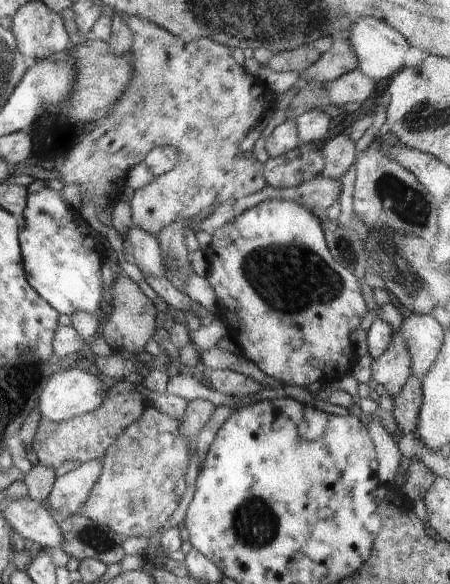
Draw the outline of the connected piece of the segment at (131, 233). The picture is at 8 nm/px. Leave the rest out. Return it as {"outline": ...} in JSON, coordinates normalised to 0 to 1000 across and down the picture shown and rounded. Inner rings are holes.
{"outline":[[[296,384],[269,409],[273,414],[284,413],[293,420],[296,433],[289,445],[307,454],[316,467],[333,469],[342,474],[362,471],[358,426],[349,404],[340,404],[322,392],[311,392]]]}

